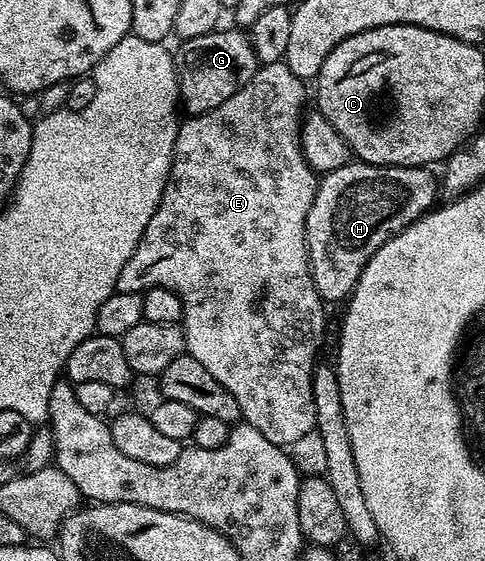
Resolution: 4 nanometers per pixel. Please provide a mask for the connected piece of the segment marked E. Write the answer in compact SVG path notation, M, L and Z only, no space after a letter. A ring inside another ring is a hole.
M278 61L272 65L265 65L255 70L253 79L249 79L249 83L245 83L245 87L241 87L233 95L229 95L229 99L225 99L225 103L221 103L221 107L213 107L204 113L196 113L188 116L187 122L178 126L175 135L175 154L171 160L171 170L169 171L169 179L165 191L161 195L161 203L157 207L157 211L153 211L153 219L149 219L149 227L145 227L145 231L141 235L141 239L137 243L137 247L133 251L133 255L129 255L129 263L125 263L125 267L121 267L121 275L117 275L116 290L121 293L143 293L160 285L169 291L176 293L181 299L181 307L183 308L183 338L187 344L186 356L197 359L197 363L201 363L201 367L205 367L205 371L209 371L209 375L213 375L213 379L217 379L217 383L221 383L221 387L225 387L225 391L229 391L229 395L233 395L233 399L237 399L237 407L239 408L239 416L246 424L257 427L257 431L261 431L261 435L265 435L265 439L269 439L269 443L280 447L290 447L296 443L307 432L314 430L315 412L313 411L313 371L317 364L315 356L319 353L319 344L323 341L323 328L326 327L327 321L323 318L323 308L325 302L320 297L317 287L313 283L313 275L311 274L311 259L307 256L307 216L309 215L309 207L315 198L315 186L317 184L317 174L309 167L309 163L305 163L305 155L301 151L301 139L299 138L299 127L303 123L305 116L305 108L303 104L309 101L309 89L305 86L304 78L293 75L293 71L289 71L289 67L283 61Z

